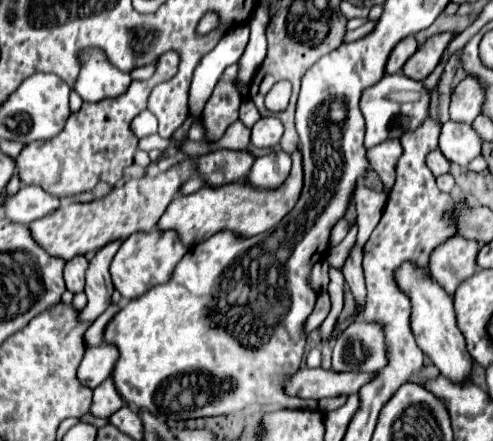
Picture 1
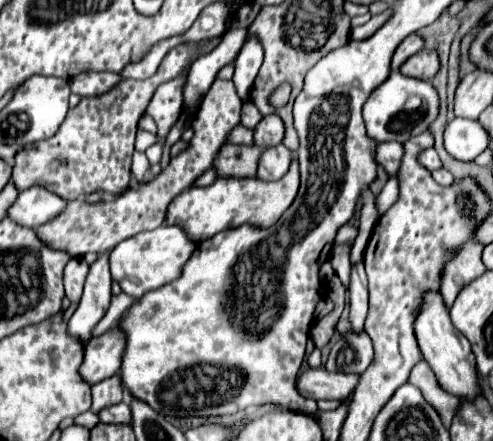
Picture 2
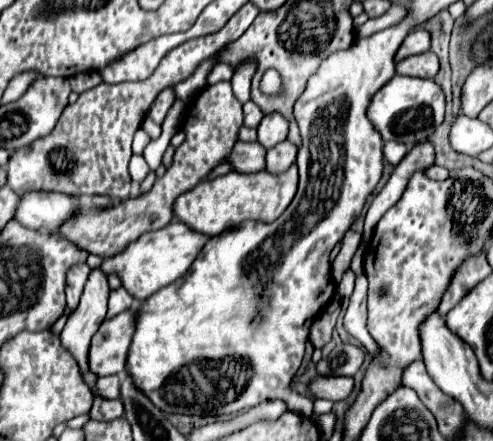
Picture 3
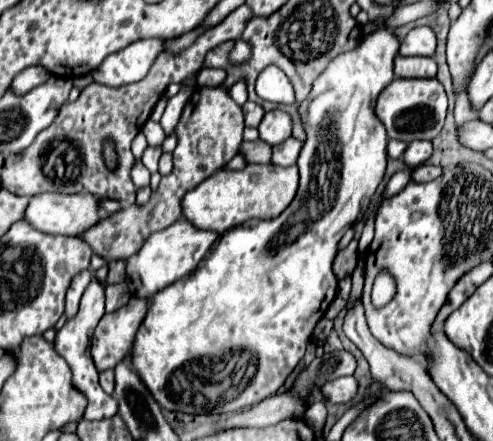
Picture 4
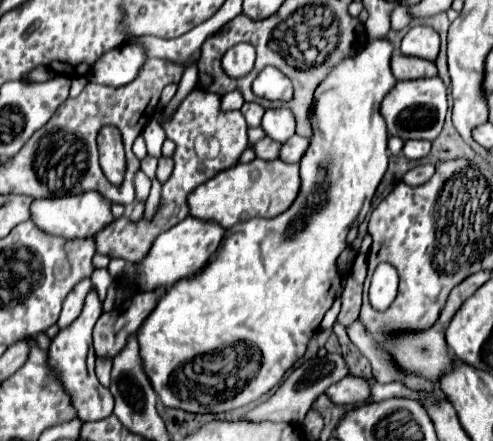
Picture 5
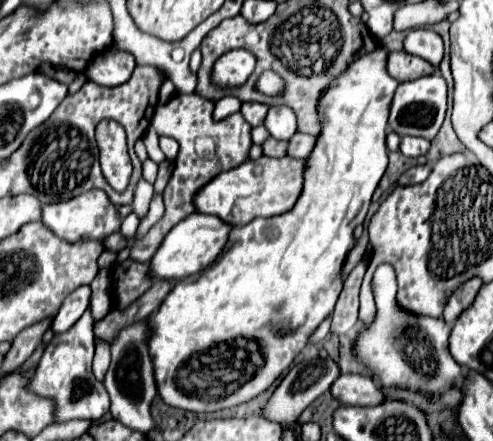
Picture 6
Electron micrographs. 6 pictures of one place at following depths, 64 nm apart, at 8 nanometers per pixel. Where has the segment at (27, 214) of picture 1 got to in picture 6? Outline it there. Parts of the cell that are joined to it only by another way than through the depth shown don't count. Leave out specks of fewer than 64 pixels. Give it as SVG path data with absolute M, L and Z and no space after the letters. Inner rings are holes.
M90 190L80 196L74 196L64 202L54 204L42 204L42 224L50 228L58 238L66 242L78 242L78 240L102 240L104 236L120 230L122 218L118 216L116 206L108 200L106 192Z

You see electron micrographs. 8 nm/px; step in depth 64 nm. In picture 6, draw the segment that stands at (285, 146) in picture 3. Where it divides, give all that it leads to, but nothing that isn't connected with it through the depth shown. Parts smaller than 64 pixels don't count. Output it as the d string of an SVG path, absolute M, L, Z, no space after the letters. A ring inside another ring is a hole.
M296 132L288 140L288 156L290 158L308 158L308 152L312 152L312 144L316 144L314 140L316 140L316 136Z

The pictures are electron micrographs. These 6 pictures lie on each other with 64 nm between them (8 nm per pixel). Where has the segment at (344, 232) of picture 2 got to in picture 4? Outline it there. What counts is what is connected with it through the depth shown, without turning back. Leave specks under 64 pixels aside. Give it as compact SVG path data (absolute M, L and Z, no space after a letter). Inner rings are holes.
M354 238L344 250L338 252L338 256L334 260L334 274L338 278L348 276L356 268L356 260L358 260L358 240Z

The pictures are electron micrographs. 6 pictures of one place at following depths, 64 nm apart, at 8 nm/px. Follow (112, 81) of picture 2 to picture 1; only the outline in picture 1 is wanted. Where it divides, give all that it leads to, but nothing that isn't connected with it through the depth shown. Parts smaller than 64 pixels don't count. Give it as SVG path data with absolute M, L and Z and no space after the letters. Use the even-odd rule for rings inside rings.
M86 48L78 54L80 76L76 82L76 92L84 102L100 102L106 98L122 96L132 78L130 74L118 70L100 48Z

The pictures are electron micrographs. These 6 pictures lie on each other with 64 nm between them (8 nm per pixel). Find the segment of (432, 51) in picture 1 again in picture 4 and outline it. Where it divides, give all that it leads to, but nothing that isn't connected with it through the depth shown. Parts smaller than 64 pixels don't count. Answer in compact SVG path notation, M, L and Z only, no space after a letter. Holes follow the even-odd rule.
M396 56L394 60L394 74L398 78L434 78L436 76L436 60L434 58L404 58Z

